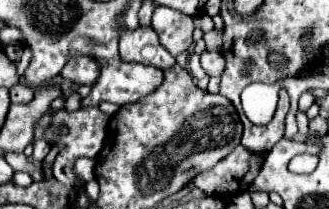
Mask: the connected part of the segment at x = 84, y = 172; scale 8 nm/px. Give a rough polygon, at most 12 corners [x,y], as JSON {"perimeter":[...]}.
{"perimeter":[[79,158],[74,172],[83,183],[95,178],[96,160]]}

